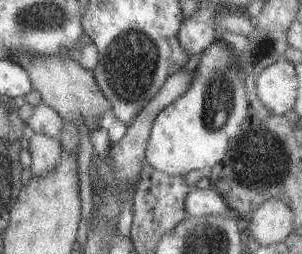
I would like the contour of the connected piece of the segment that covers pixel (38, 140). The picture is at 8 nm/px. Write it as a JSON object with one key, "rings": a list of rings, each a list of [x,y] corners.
{"rings":[[[28,132],[28,152],[31,155],[32,176],[44,176],[58,164],[61,156],[61,140],[42,132]]]}

